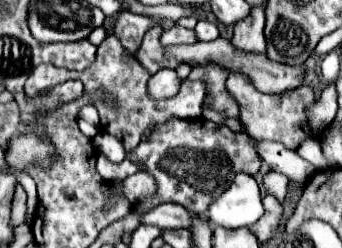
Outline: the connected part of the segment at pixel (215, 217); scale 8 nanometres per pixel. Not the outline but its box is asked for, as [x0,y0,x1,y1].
[209,174,263,228]

